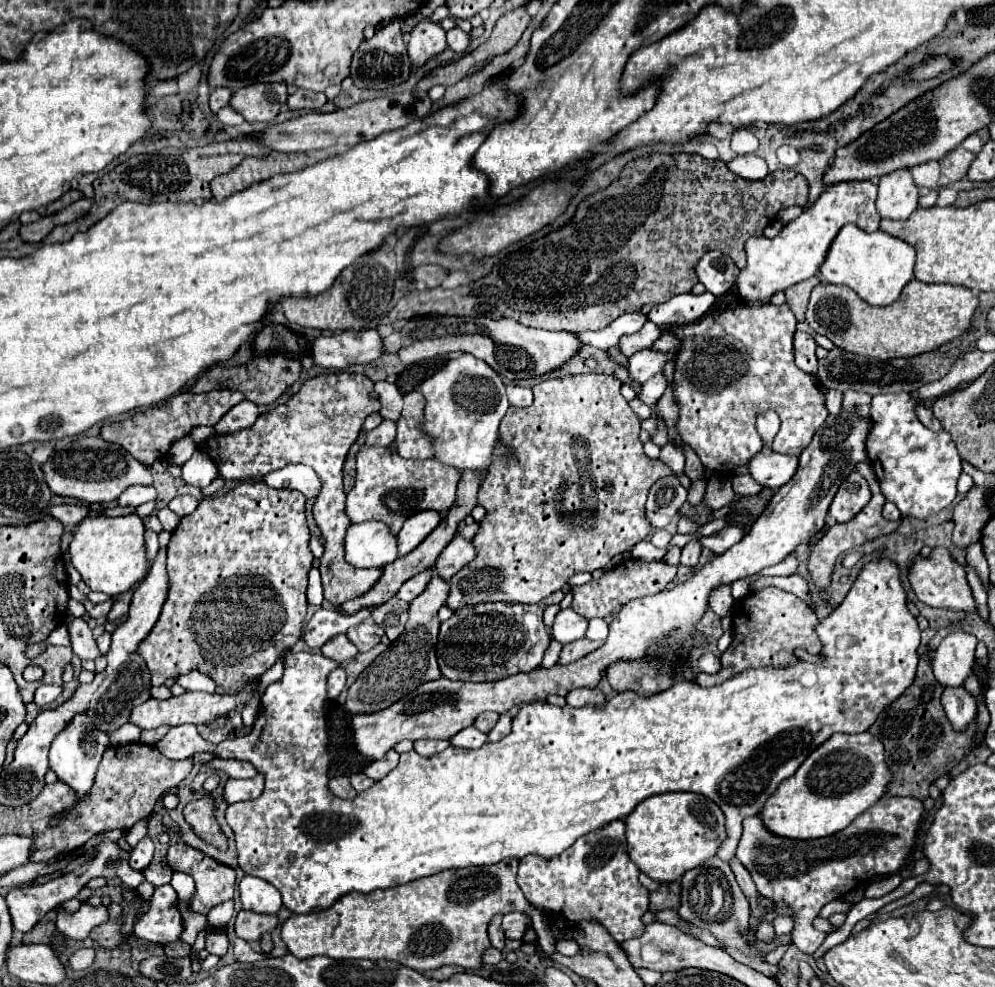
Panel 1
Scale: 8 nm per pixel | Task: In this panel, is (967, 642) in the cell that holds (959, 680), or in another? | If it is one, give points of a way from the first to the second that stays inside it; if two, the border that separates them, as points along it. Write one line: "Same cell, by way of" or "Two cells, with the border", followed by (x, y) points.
Same cell, by way of (964, 661)

